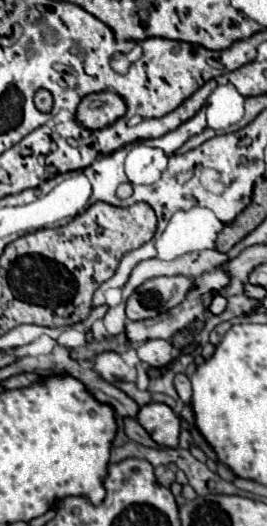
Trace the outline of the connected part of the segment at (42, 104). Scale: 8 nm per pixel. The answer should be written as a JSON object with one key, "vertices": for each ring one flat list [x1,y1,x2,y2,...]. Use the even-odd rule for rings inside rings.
{"vertices":[[38,90,34,96,34,104,40,112,50,112,52,110,52,94,48,90]]}

